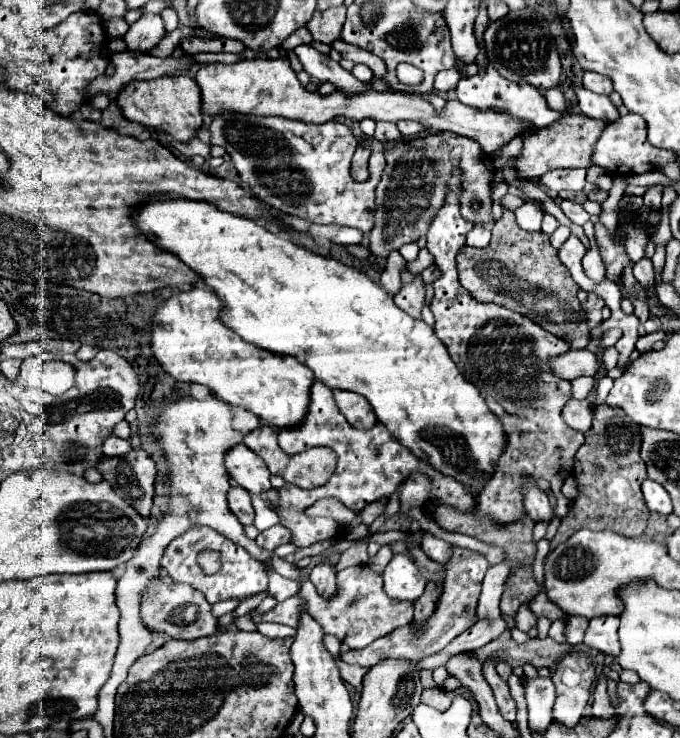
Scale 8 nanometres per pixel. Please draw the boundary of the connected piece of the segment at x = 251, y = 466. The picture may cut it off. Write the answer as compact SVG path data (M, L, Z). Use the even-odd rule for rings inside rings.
M236 445L232 451L228 451L226 469L236 485L254 495L260 495L272 487L266 463L246 445Z

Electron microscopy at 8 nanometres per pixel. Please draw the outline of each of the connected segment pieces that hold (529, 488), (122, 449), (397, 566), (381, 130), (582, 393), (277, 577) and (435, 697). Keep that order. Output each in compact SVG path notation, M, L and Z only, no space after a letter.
M524 479L524 497L526 497L526 513L534 521L550 523L554 517L554 509L548 501L548 495L536 487L534 479Z
M110 435L110 437L106 439L106 443L102 445L102 453L104 453L106 457L124 455L124 453L128 453L130 449L132 449L132 445L130 445L126 439L120 439L120 437L116 437L116 435Z
M394 555L382 577L384 577L384 591L392 599L400 601L420 599L428 583L408 555Z
M376 123L376 131L374 131L374 139L382 141L382 143L388 143L388 141L398 141L400 139L400 131L396 129L394 123Z
M578 377L572 381L572 397L574 399L584 399L594 387L594 377Z
M268 570L268 594L282 602L300 591L300 584L295 580L286 579L274 570Z
M432 687L432 689L424 689L424 693L422 693L422 703L430 705L430 707L434 707L434 709L446 711L456 695L460 695L460 689L456 689L456 691L446 691L446 689L440 689L440 687Z

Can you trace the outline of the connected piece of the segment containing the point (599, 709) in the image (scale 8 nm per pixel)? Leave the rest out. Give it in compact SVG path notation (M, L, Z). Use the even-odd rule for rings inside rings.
M604 675L598 677L598 685L594 689L592 713L598 719L612 719L612 717L616 717L616 711L614 711L614 707L610 703L610 697L608 697L608 691L606 691L606 677Z

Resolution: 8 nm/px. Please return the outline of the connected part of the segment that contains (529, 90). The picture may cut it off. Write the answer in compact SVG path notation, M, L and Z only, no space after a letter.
M492 63L486 65L484 73L476 73L474 77L466 77L466 79L460 79L458 81L458 87L456 87L456 95L462 103L470 105L470 107L478 107L478 109L498 109L498 111L504 111L504 113L510 113L522 121L528 121L534 125L534 129L540 129L540 127L546 127L550 125L552 121L560 119L562 115L558 111L552 111L546 103L546 99L542 97L542 93L528 85L528 83L514 83L514 81L508 81L504 79Z

